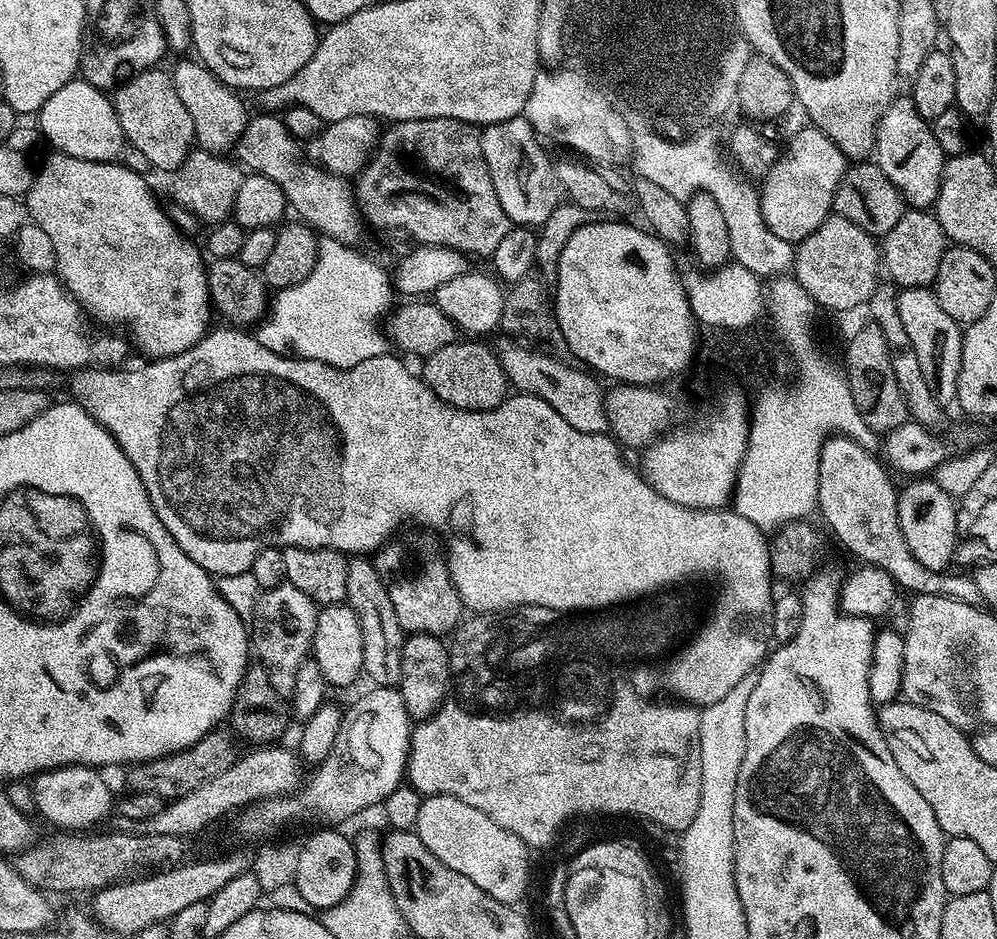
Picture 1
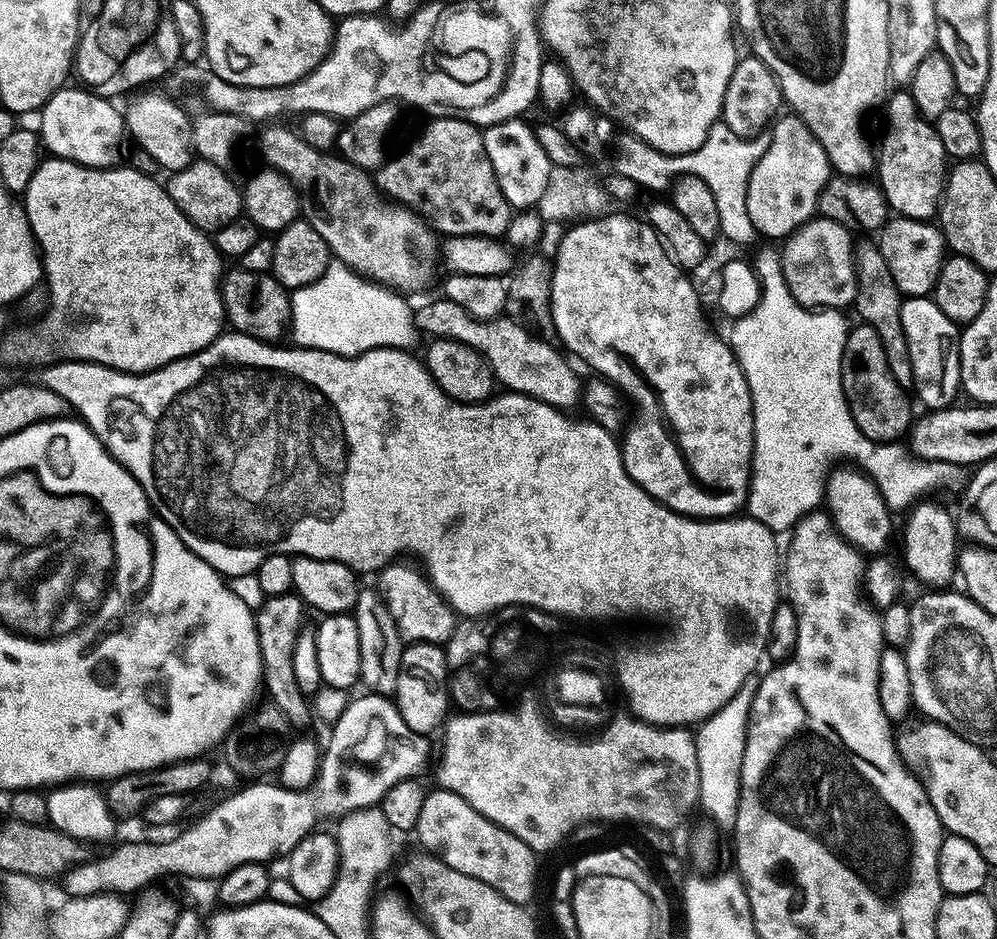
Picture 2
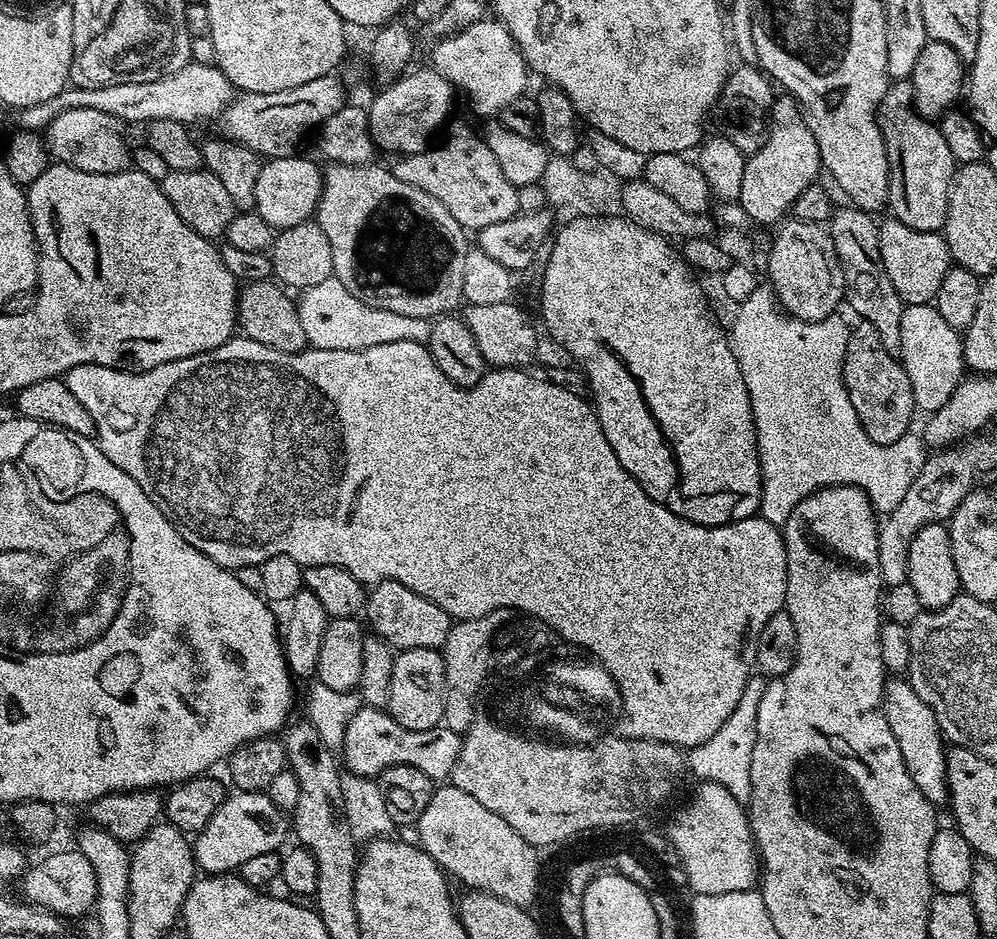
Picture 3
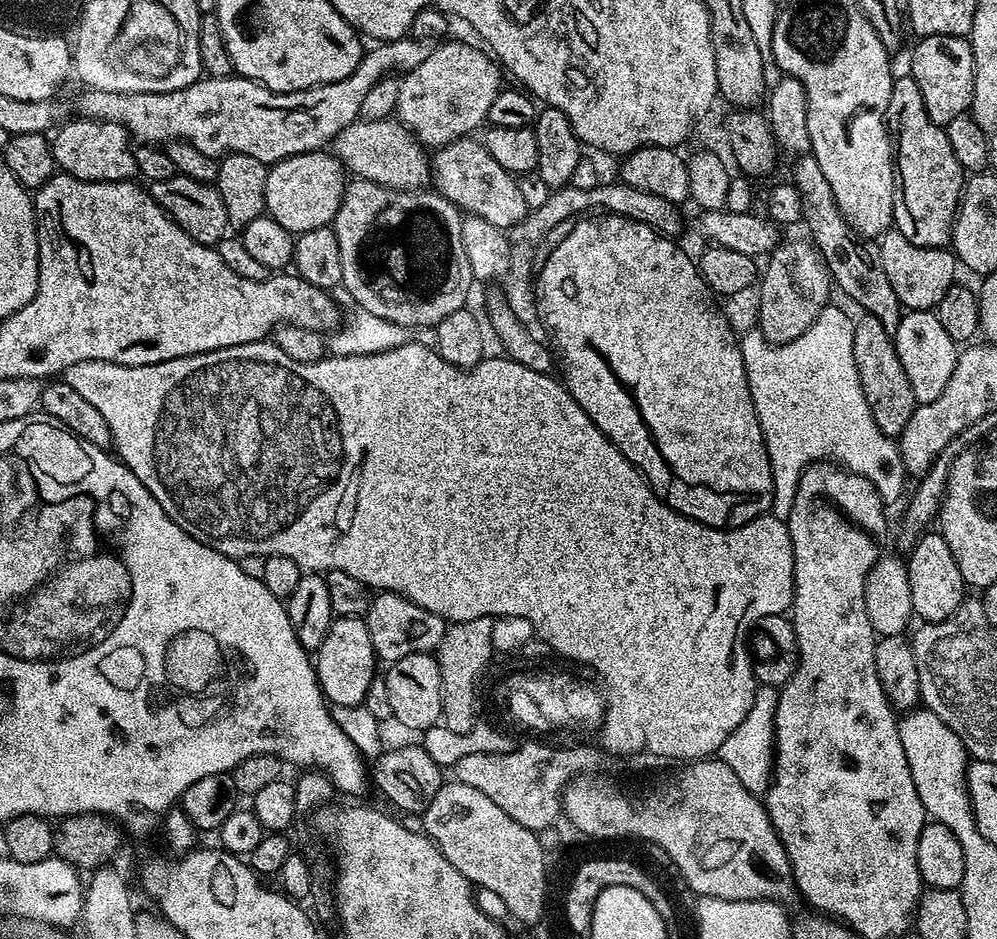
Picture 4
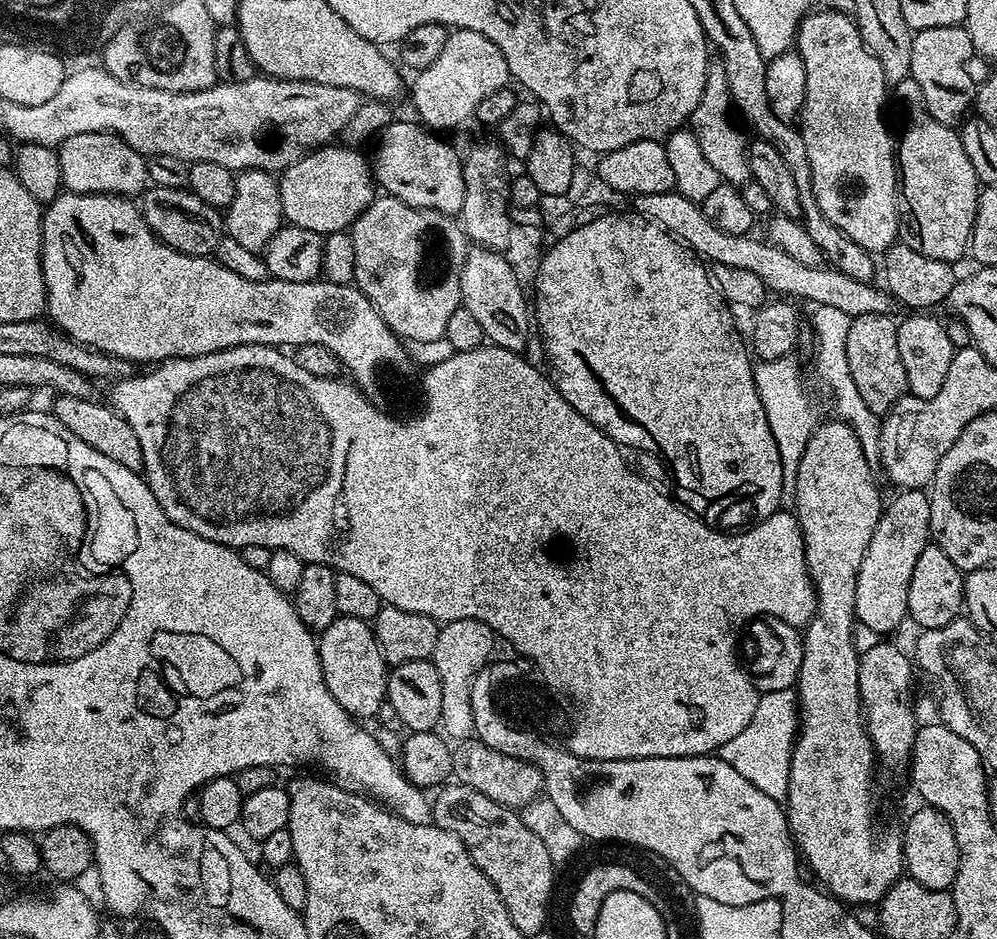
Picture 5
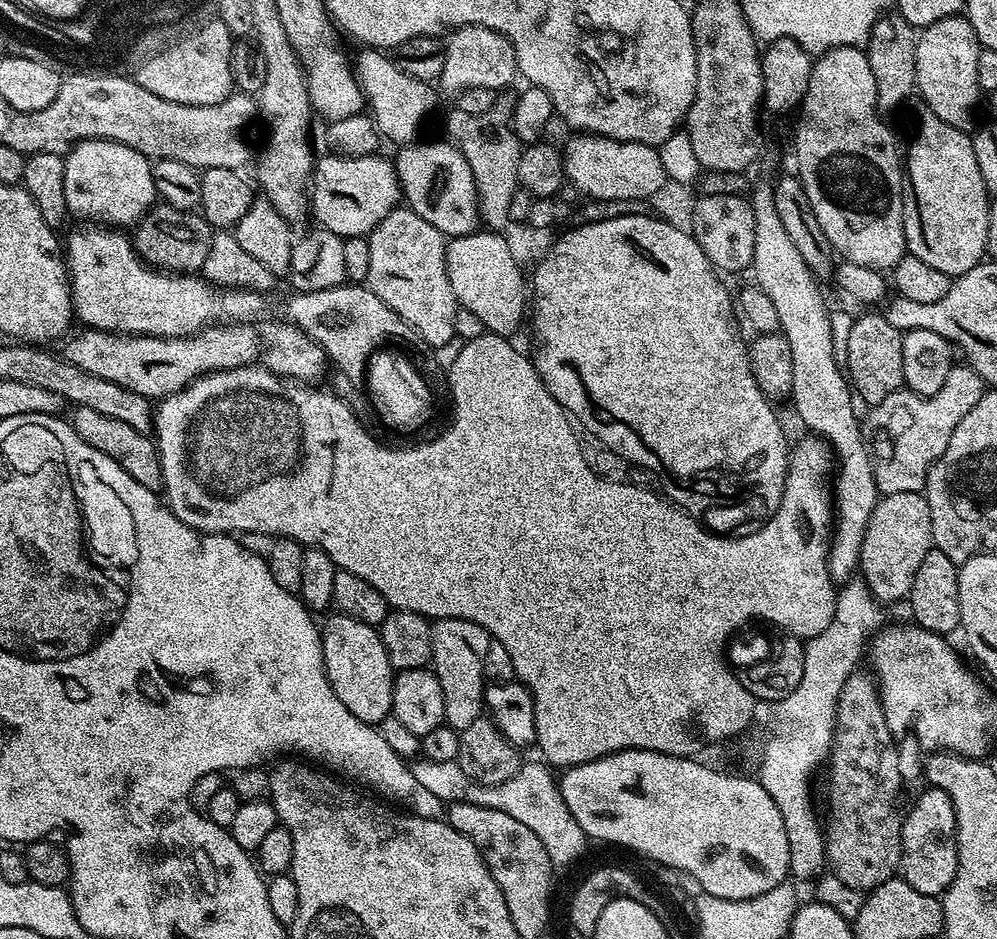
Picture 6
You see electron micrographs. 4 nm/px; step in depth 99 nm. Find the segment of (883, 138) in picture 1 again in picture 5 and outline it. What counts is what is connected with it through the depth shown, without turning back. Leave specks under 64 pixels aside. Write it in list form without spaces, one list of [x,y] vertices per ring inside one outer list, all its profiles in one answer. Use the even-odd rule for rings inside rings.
[[[906,79],[894,85],[894,92],[908,107],[908,129],[898,140],[899,239],[930,258],[957,262],[968,252],[980,197],[980,179],[970,166],[959,131],[938,122],[924,109],[918,82]]]

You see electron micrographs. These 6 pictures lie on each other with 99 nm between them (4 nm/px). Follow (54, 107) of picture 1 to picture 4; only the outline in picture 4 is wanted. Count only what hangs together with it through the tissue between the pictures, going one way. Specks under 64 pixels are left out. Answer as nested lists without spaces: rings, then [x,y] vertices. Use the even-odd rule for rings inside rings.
[[[75,119],[69,124],[61,123],[55,129],[56,136],[51,137],[52,153],[59,171],[79,180],[131,180],[137,175],[136,154],[133,145],[128,145],[128,131],[121,124],[109,120]]]

